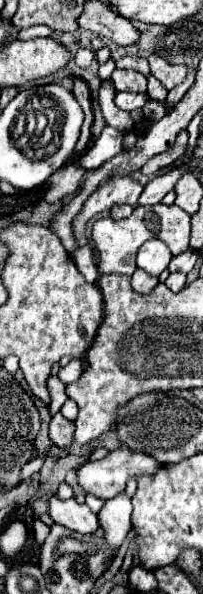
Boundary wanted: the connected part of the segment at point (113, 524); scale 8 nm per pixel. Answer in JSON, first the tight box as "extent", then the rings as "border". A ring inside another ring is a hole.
{"extent":[99,492,131,546],"border":[[[123,492],[117,498],[105,502],[99,512],[99,524],[105,530],[105,540],[113,546],[121,546],[131,528],[131,498]]]}

